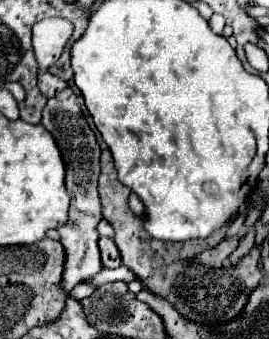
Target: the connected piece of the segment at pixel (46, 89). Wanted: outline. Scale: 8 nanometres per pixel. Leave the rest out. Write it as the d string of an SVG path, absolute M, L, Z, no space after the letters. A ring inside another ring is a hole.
M40 68L40 70L38 70L38 74L40 74L40 78L38 78L40 92L42 92L46 98L52 98L58 90L66 88L66 82L64 82L64 80L58 80L58 78L56 78L56 76L52 76L52 74L48 74L48 70L46 70L46 68Z

